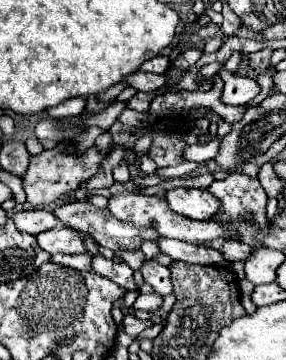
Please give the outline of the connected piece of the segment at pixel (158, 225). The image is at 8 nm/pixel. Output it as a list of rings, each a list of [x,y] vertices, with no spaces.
[[[125,192],[125,194],[109,198],[109,206],[107,208],[109,208],[109,212],[113,212],[115,218],[119,218],[123,222],[133,222],[137,226],[153,228],[161,236],[169,236],[169,238],[177,238],[177,240],[187,240],[191,244],[223,238],[227,234],[225,228],[221,228],[221,224],[197,222],[197,220],[191,220],[191,218],[185,218],[185,216],[179,216],[179,214],[175,216],[175,212],[169,212],[169,206],[165,204],[165,200],[153,198],[153,196],[143,196],[143,194],[137,194],[137,192]]]

